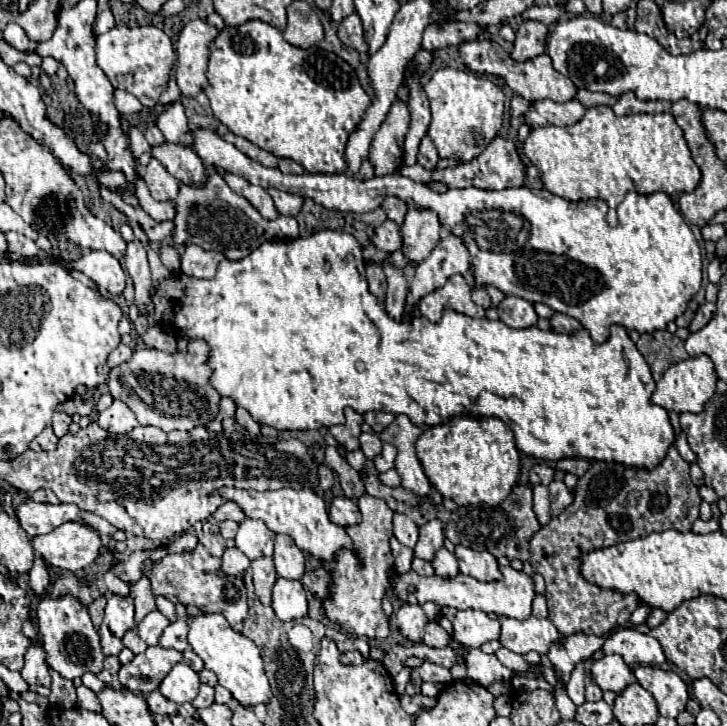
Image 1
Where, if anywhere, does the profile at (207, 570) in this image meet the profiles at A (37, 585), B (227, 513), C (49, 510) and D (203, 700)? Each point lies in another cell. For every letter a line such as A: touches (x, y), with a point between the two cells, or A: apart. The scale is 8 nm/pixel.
A: apart
B: apart
C: apart
D: apart

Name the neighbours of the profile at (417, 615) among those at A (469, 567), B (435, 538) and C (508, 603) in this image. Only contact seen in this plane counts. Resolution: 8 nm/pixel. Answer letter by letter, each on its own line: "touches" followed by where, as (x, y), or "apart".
A: apart
B: apart
C: touches (412, 603)

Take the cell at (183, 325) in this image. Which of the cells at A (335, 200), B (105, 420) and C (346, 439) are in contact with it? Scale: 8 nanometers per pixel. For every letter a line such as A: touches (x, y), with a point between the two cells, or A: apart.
A: touches (609, 333)
B: apart
C: touches (344, 416)

